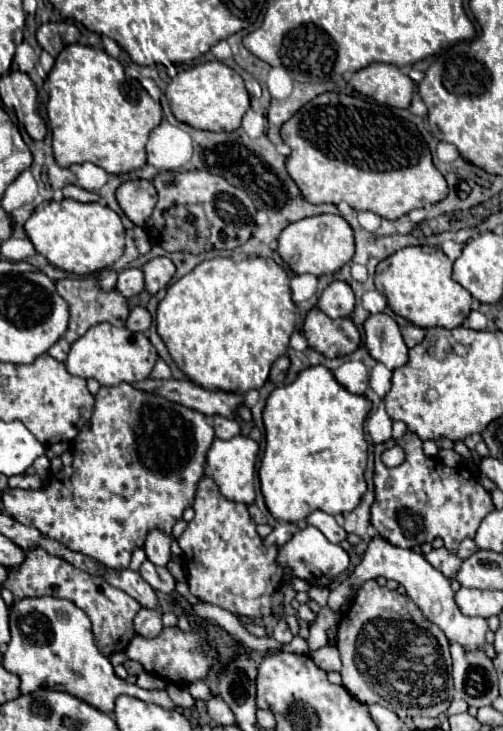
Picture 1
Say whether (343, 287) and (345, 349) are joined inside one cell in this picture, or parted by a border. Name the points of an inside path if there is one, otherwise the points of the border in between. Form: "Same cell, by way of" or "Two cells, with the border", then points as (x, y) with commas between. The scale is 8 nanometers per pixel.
Two cells, with the border (314, 305), (317, 308), (319, 308), (321, 312), (324, 312), (327, 316), (329, 316), (329, 318), (337, 319), (351, 317)

